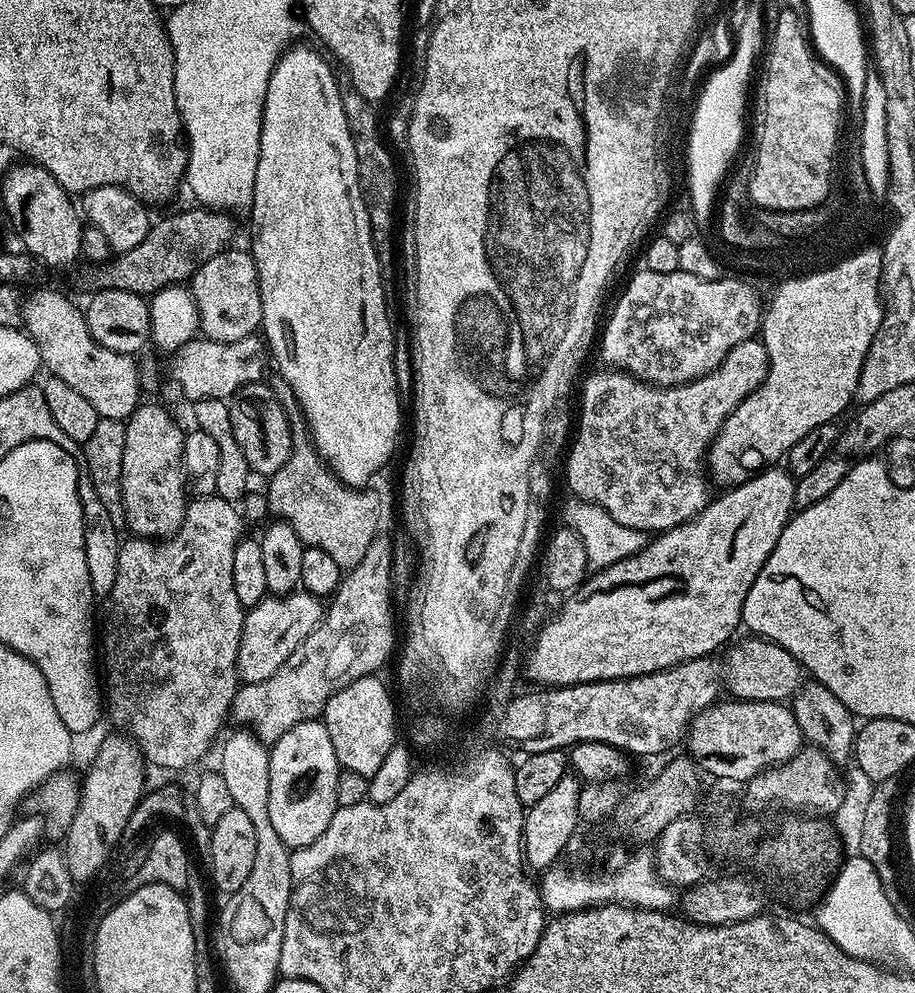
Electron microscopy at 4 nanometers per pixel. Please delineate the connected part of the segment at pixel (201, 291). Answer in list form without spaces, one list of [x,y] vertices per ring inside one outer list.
[[[229,247],[206,261],[190,281],[190,291],[197,306],[199,331],[214,342],[238,342],[261,327],[262,298],[258,270],[251,251],[239,252]]]

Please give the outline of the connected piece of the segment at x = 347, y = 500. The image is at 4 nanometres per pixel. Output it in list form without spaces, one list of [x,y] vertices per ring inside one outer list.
[[[272,374],[267,377],[266,383],[274,398],[278,398],[278,406],[282,406],[292,431],[292,453],[267,481],[269,513],[285,520],[307,547],[326,550],[326,554],[330,554],[330,558],[338,562],[341,570],[358,566],[370,542],[374,542],[381,531],[379,498],[368,492],[372,490],[351,488],[348,484],[343,484],[331,470],[326,470],[324,461],[312,444],[304,412],[294,398],[294,390],[290,390],[290,382],[286,382],[286,378],[279,374]]]

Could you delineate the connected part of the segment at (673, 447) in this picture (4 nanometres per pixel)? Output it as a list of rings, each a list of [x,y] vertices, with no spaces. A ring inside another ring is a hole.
[[[753,338],[746,342],[738,342],[738,346],[734,346],[734,350],[730,350],[726,354],[726,358],[722,358],[722,362],[718,367],[710,370],[710,374],[706,374],[702,378],[691,380],[685,384],[670,386],[669,388],[658,388],[654,384],[646,384],[643,380],[638,380],[636,377],[619,370],[604,371],[608,372],[596,372],[585,384],[582,384],[582,391],[578,396],[578,423],[574,429],[580,433],[580,438],[579,443],[576,444],[576,451],[572,452],[572,484],[568,492],[573,497],[588,501],[589,504],[597,504],[602,510],[606,510],[606,514],[610,514],[610,518],[614,518],[614,522],[622,522],[622,526],[630,526],[634,530],[645,534],[668,532],[674,526],[685,524],[687,520],[692,520],[710,503],[710,495],[708,496],[708,484],[710,485],[710,480],[706,475],[705,464],[708,446],[718,434],[718,430],[724,425],[730,413],[749,394],[754,390],[758,390],[758,386],[766,378],[766,374],[768,373],[766,346],[764,345],[764,341],[759,338]]]

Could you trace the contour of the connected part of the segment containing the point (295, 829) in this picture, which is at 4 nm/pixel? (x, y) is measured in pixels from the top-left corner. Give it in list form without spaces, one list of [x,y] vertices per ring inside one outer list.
[[[323,719],[298,722],[282,738],[271,745],[270,758],[270,826],[278,833],[278,838],[289,850],[310,846],[314,838],[322,838],[322,830],[330,826],[330,818],[336,813],[336,787],[342,771],[338,758],[334,754],[334,742],[330,742],[330,730],[326,730]]]

